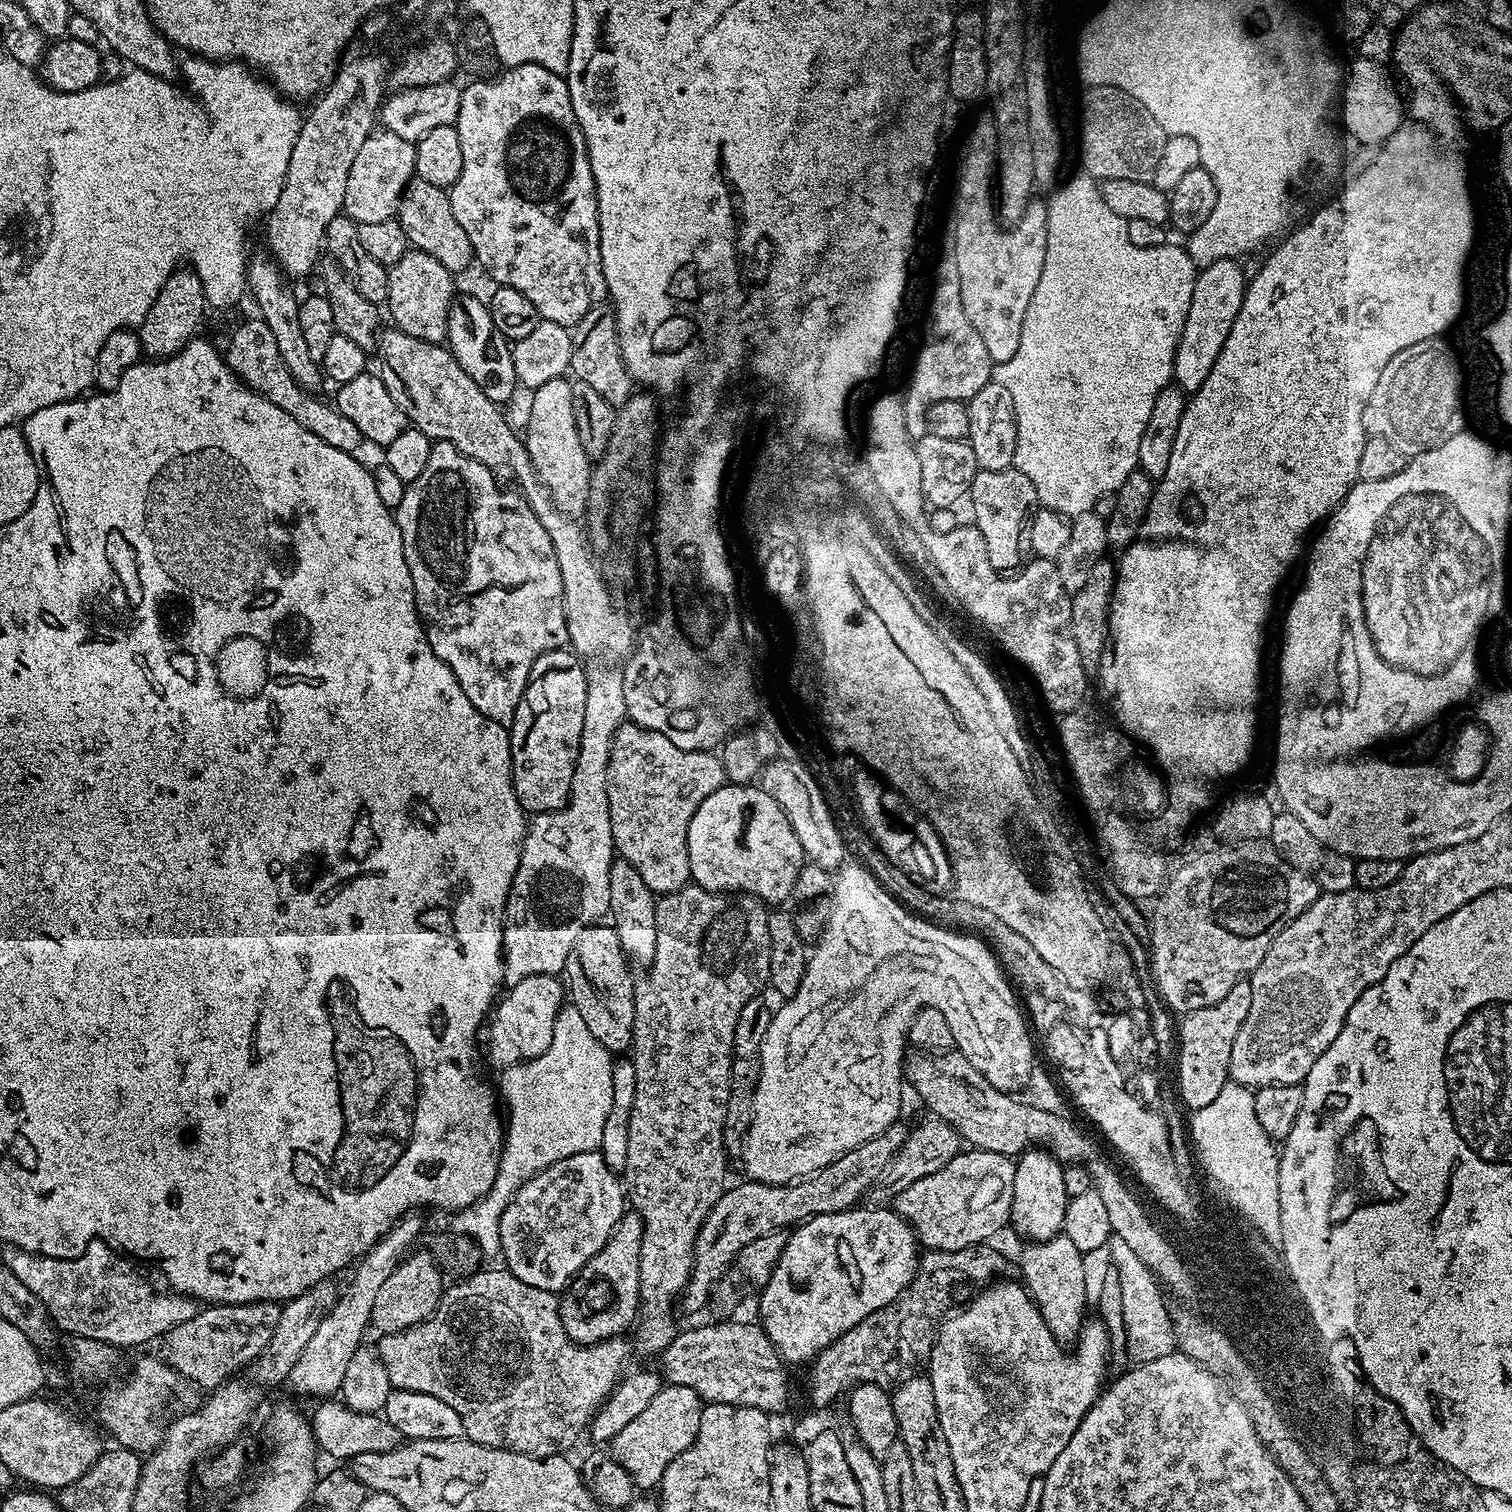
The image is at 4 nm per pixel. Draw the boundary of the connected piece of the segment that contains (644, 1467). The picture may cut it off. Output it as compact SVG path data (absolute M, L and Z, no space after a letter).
M668 1384L661 1387L654 1402L650 1402L650 1406L646 1406L646 1410L642 1410L642 1414L638 1414L634 1422L629 1422L621 1433L614 1434L610 1441L612 1457L619 1462L622 1470L626 1470L626 1474L630 1474L637 1489L655 1489L662 1474L666 1474L666 1466L670 1466L670 1462L674 1462L678 1454L692 1445L698 1434L701 1407L702 1401L697 1392L690 1390L688 1386Z

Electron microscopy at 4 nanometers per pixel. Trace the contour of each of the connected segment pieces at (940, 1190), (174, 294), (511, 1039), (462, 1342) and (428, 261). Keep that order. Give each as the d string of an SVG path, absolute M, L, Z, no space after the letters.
M961 1150L955 1158L946 1162L946 1166L942 1166L942 1170L926 1174L926 1178L918 1178L914 1186L906 1186L906 1190L899 1192L895 1197L894 1208L916 1231L919 1243L925 1249L934 1252L957 1252L974 1248L977 1244L993 1239L992 1224L1000 1224L1003 1220L1005 1223L1011 1217L1015 1173L1016 1160L1011 1156L979 1150Z
M188 266L177 267L170 278L166 278L158 298L154 298L146 318L139 326L141 353L148 358L178 354L199 333L196 331L204 320L204 308L206 309L206 284L201 273Z
M527 976L522 982L511 985L499 997L487 1021L488 1052L486 1048L486 1060L489 1060L497 1070L503 1070L546 1054L554 1038L554 1022L565 1000L565 985L556 976Z
M492 1268L489 1272L477 1270L464 1278L461 1284L456 1284L453 1288L452 1285L445 1287L440 1297L440 1305L436 1307L435 1314L429 1320L423 1320L418 1326L408 1328L405 1332L395 1332L393 1336L381 1335L380 1344L378 1343L380 1361L382 1366L386 1366L386 1374L390 1378L393 1389L401 1388L414 1390L418 1394L430 1394L434 1398L439 1398L441 1402L446 1402L446 1406L452 1407L458 1414L458 1418L462 1418L464 1436L467 1439L478 1442L482 1446L521 1452L527 1456L555 1456L568 1450L564 1448L570 1447L579 1438L580 1431L583 1428L585 1431L591 1425L597 1409L607 1400L613 1388L620 1383L622 1373L625 1371L624 1363L628 1360L630 1344L629 1341L627 1344L627 1339L624 1338L603 1340L601 1344L575 1344L562 1326L557 1293L538 1290L538 1286L526 1286L522 1278L514 1278L512 1272L500 1268Z
M409 250L395 266L388 269L388 298L386 312L392 315L391 323L401 332L422 342L444 344L448 339L448 317L454 303L452 297L453 273L430 258L430 254Z

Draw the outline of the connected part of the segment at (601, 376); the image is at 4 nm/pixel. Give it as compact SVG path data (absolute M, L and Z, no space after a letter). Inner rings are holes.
M611 303L594 304L590 311L576 323L568 372L575 379L587 382L605 402L610 402L610 406L614 409L626 406L626 402L633 396L634 381L626 370L626 362L618 346L616 314L612 310Z

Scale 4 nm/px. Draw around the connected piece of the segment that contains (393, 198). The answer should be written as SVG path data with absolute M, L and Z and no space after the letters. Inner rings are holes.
M387 130L373 131L362 142L354 166L350 166L350 178L346 178L346 198L343 215L358 224L366 222L386 222L397 215L400 196L404 187L416 175L416 145L406 138Z

